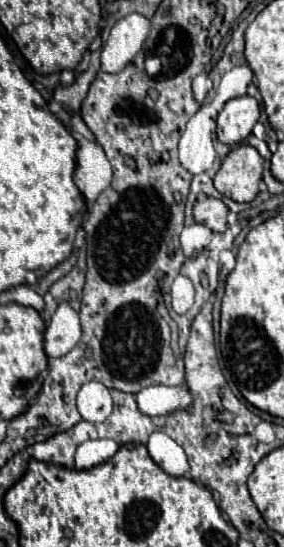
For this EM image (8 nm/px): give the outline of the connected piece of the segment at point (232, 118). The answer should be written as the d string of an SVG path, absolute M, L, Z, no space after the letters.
M253 96L231 98L217 116L217 138L223 144L245 140L259 120L259 102Z

